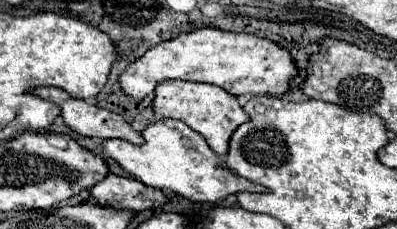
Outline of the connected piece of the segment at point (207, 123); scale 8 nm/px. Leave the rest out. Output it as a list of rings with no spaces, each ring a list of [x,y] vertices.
[[[164,81],[156,87],[154,97],[154,113],[160,119],[178,119],[184,121],[188,127],[198,131],[210,145],[210,149],[218,155],[226,155],[228,141],[236,127],[248,121],[248,115],[240,107],[238,99],[226,93],[224,89],[208,83],[194,83],[194,81]]]

